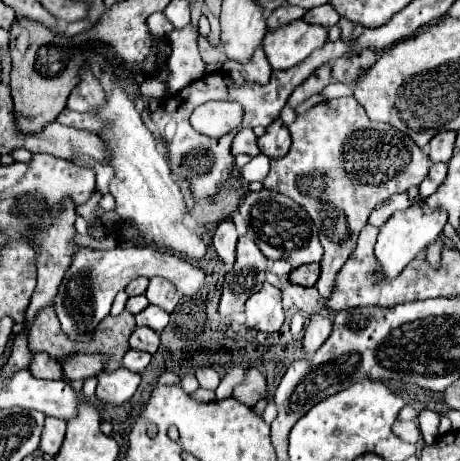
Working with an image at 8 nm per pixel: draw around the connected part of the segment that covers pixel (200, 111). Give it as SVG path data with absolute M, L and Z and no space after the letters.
M209 101L198 106L190 116L190 124L200 134L220 138L242 122L242 106L238 102Z

